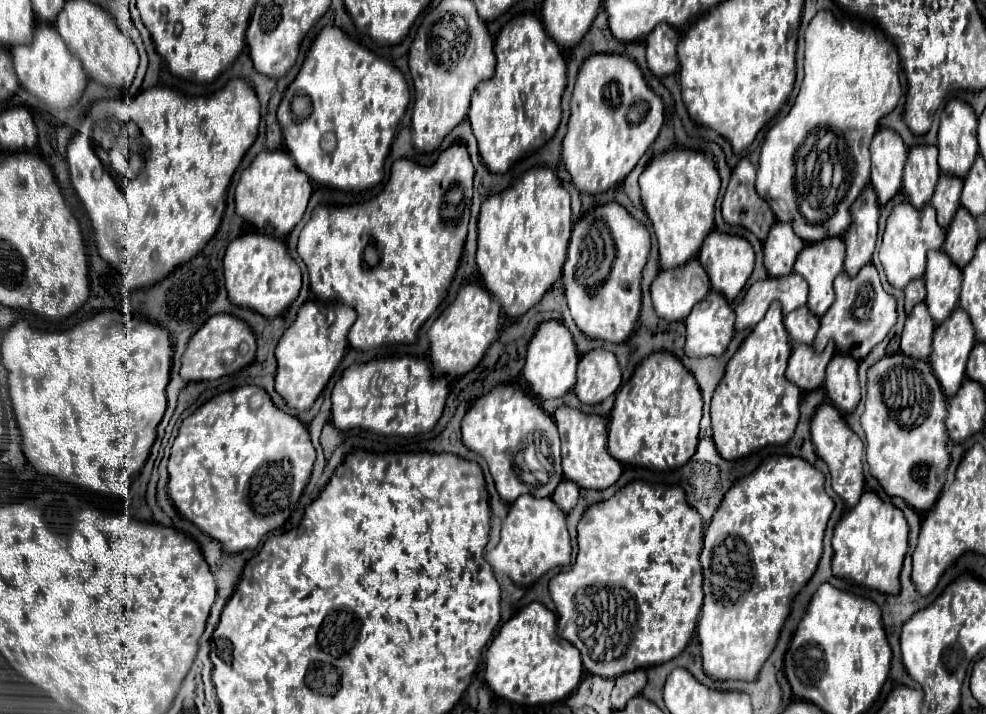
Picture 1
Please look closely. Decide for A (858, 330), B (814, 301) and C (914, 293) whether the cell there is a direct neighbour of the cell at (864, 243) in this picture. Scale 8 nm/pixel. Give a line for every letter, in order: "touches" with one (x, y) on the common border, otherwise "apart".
A: touches (858, 270)
B: touches (845, 252)
C: apart

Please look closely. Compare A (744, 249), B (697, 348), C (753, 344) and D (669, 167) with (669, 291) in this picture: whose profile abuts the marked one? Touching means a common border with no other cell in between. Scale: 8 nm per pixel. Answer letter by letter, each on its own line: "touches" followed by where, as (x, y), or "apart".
A: touches (699, 265)
B: touches (690, 311)
C: apart
D: touches (678, 266)

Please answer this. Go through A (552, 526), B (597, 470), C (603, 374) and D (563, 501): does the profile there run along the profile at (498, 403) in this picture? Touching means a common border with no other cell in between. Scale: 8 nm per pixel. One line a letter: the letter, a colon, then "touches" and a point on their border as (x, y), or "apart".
A: touches (529, 494)
B: touches (559, 445)
C: apart
D: touches (556, 487)

